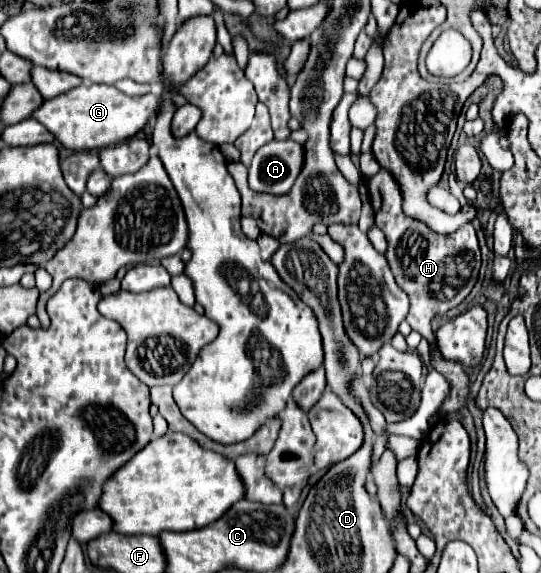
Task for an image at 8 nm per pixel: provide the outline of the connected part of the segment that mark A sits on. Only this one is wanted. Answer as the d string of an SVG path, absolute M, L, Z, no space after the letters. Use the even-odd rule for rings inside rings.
M274 139L256 151L248 167L248 185L258 193L284 195L296 181L302 161L304 149L298 143Z

